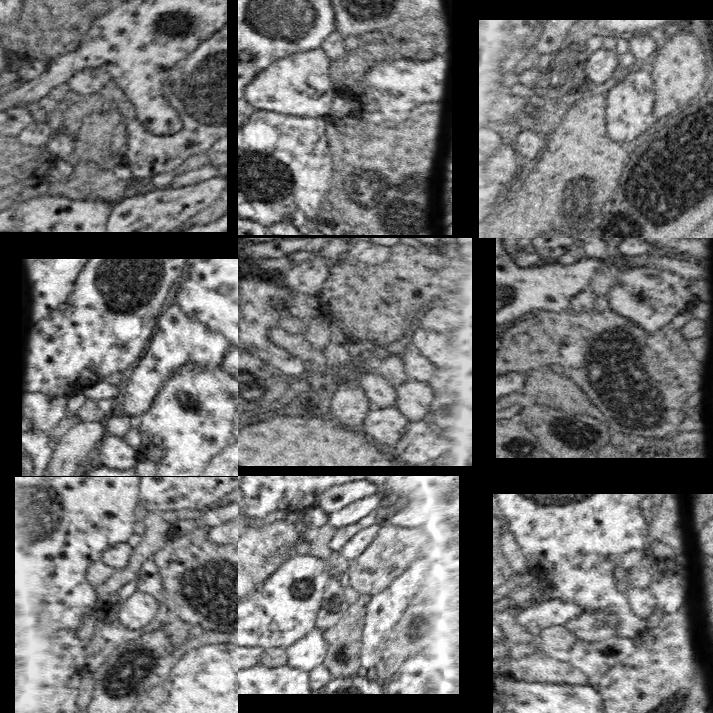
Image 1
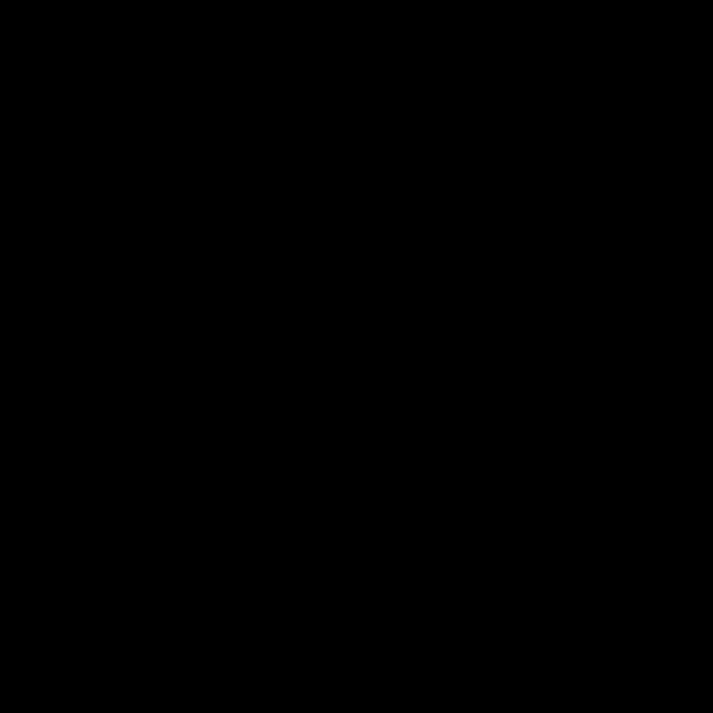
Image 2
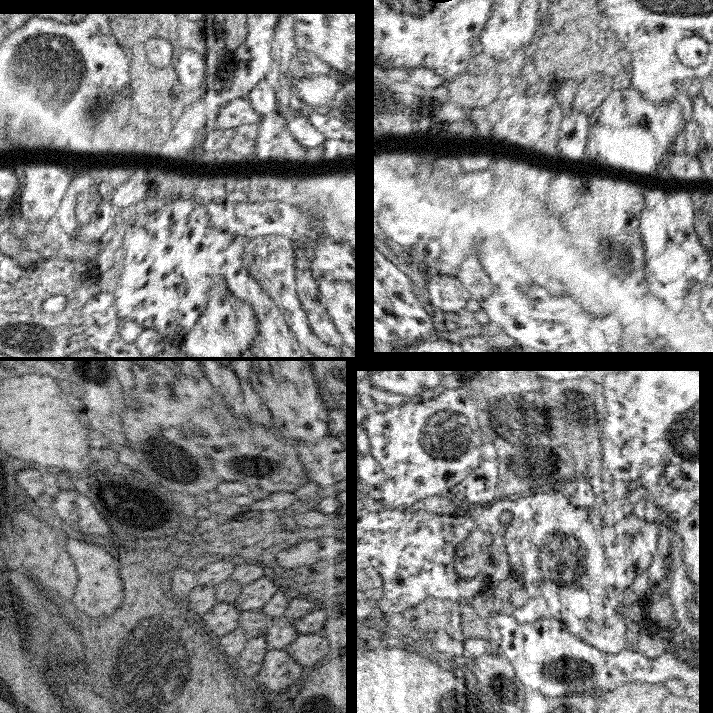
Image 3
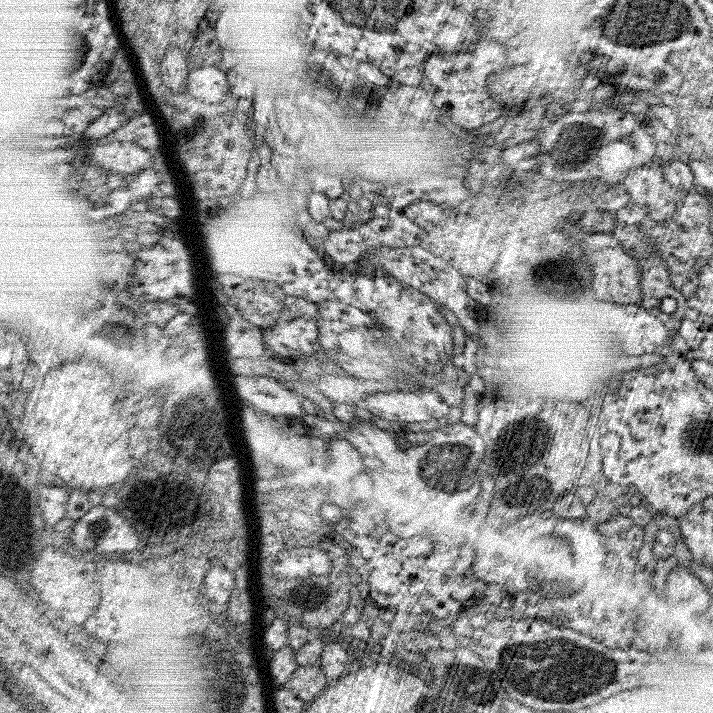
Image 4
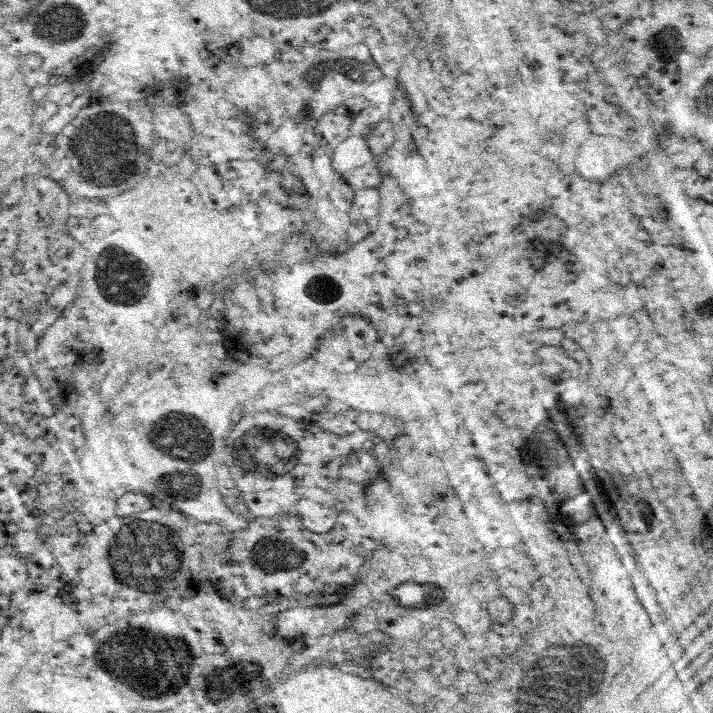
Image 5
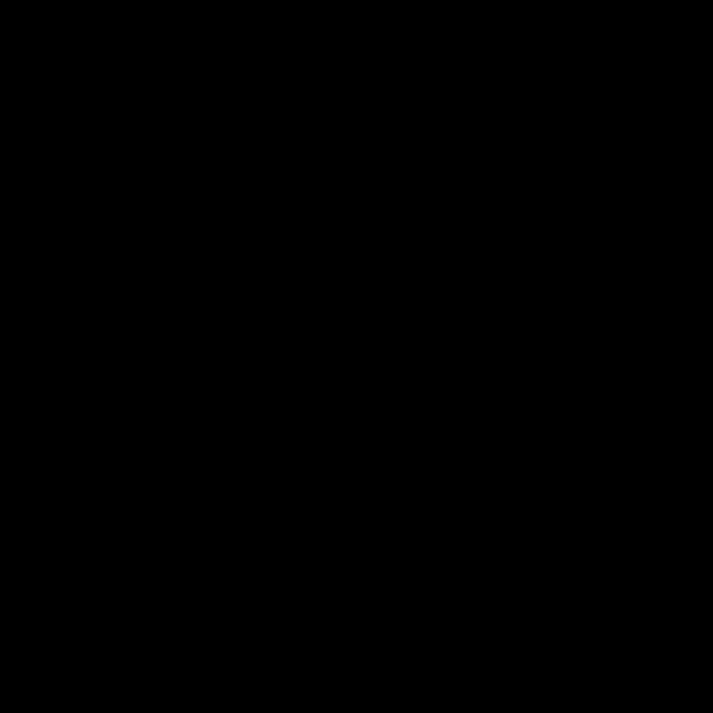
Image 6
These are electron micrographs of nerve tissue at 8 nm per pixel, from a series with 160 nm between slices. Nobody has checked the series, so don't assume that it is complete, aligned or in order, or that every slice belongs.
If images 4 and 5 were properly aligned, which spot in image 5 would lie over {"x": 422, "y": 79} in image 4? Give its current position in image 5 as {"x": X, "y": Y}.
{"x": 245, "y": 52}

